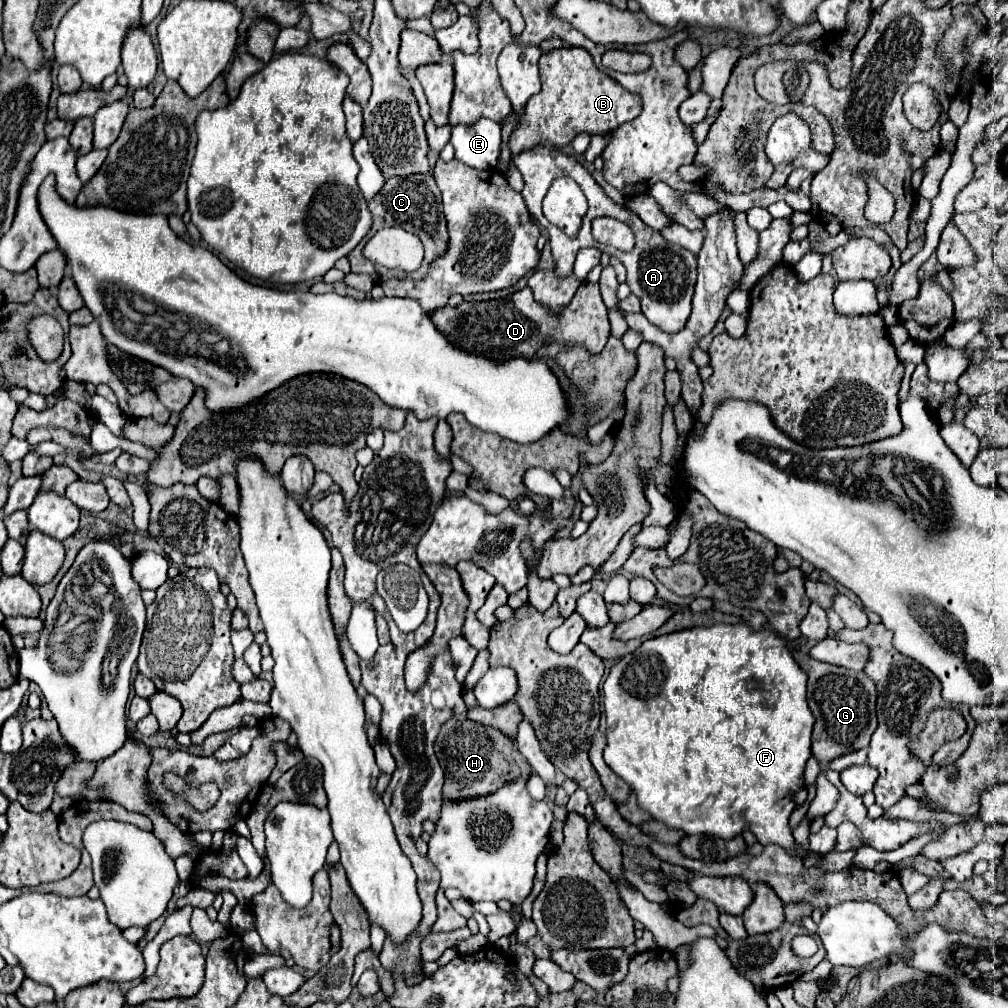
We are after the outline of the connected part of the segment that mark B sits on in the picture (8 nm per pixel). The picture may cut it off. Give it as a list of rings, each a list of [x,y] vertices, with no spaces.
[[[562,46],[542,54],[540,76],[542,90],[528,100],[524,116],[520,116],[518,128],[510,136],[508,146],[512,154],[524,152],[542,142],[562,148],[582,132],[606,134],[616,130],[620,124],[638,118],[642,112],[640,96],[624,90],[616,80],[600,72],[584,48]]]

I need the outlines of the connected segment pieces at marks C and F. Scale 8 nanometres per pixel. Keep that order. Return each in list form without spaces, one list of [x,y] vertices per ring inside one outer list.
[[[412,174],[412,176],[402,176],[402,178],[394,176],[386,180],[382,190],[368,202],[374,220],[388,220],[384,222],[384,226],[400,226],[416,234],[418,238],[422,238],[426,256],[424,256],[422,268],[410,274],[414,280],[420,280],[426,276],[430,262],[436,256],[444,254],[446,244],[448,244],[448,230],[446,230],[446,220],[442,214],[442,200],[440,200],[440,192],[436,190],[438,190],[436,182],[432,180],[430,174]]]
[[[714,624],[708,628],[692,628],[684,632],[672,632],[666,636],[650,638],[636,652],[624,656],[612,666],[604,682],[604,710],[606,710],[606,722],[608,722],[608,732],[606,732],[608,744],[604,748],[604,760],[624,782],[630,784],[630,788],[638,796],[638,804],[652,818],[664,822],[670,828],[678,828],[686,834],[708,832],[708,834],[724,836],[724,838],[732,838],[738,834],[738,818],[742,818],[744,824],[756,834],[762,846],[778,844],[790,856],[796,856],[796,858],[804,858],[808,854],[808,850],[796,844],[796,840],[792,838],[788,816],[796,806],[794,800],[790,798],[794,798],[796,792],[804,786],[802,774],[804,774],[804,764],[812,752],[810,744],[812,744],[814,716],[806,702],[804,670],[792,658],[792,652],[788,650],[782,636],[766,628],[752,630],[746,624]]]

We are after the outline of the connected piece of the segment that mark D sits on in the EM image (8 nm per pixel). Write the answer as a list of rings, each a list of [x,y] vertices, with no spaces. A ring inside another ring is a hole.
[[[584,282],[572,302],[562,308],[560,316],[554,316],[542,304],[536,304],[532,290],[526,286],[500,300],[500,306],[498,302],[462,302],[458,308],[440,308],[440,312],[434,312],[430,318],[458,348],[466,348],[472,354],[494,360],[510,360],[516,356],[532,358],[536,350],[548,342],[572,342],[586,346],[592,354],[600,354],[610,336],[606,312],[608,310],[600,300],[600,290],[596,284]]]

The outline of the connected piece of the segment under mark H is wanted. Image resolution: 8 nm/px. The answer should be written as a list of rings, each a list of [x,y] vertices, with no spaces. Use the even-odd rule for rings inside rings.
[[[448,720],[444,724],[444,734],[438,736],[434,752],[444,768],[444,788],[442,798],[450,802],[472,800],[496,792],[500,786],[528,780],[532,776],[532,766],[516,748],[516,742],[504,732],[490,726],[480,726],[472,720]]]

